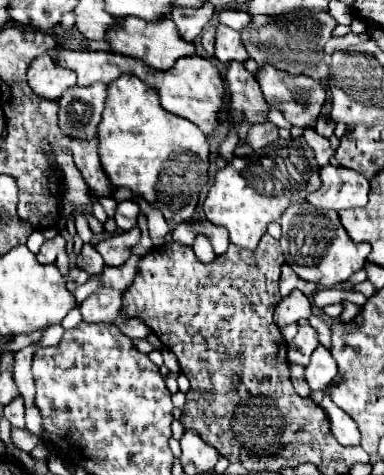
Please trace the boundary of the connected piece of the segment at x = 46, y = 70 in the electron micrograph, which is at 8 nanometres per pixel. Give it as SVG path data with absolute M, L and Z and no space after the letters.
M48 50L30 64L28 84L38 96L44 96L46 100L58 100L64 90L76 84L76 74L68 68L62 68L56 62L56 52Z

